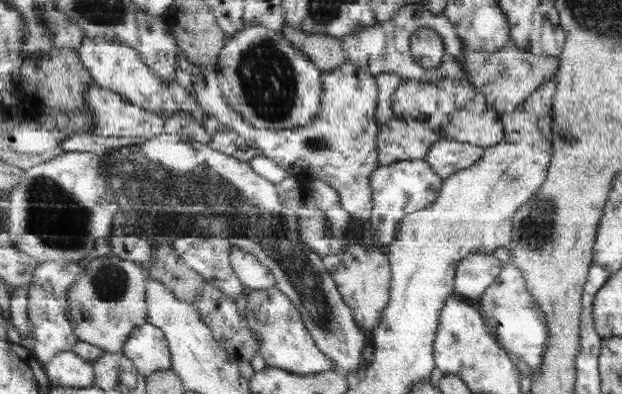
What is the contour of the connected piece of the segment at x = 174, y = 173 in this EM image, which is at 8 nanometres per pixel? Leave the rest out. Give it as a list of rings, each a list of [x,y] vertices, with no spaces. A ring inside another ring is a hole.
[[[83,133],[83,135],[73,135],[73,139],[69,139],[69,143],[65,143],[65,152],[67,151],[92,152],[93,155],[99,156],[99,159],[101,159],[100,173],[108,184],[109,202],[119,205],[123,211],[120,216],[121,231],[129,234],[132,233],[136,236],[148,237],[149,241],[156,245],[162,243],[172,244],[178,235],[205,235],[205,231],[209,231],[211,237],[229,238],[233,246],[236,245],[244,249],[247,253],[256,255],[261,260],[261,263],[269,267],[269,270],[275,277],[276,286],[280,288],[281,291],[285,292],[285,295],[287,295],[289,299],[292,299],[292,302],[300,308],[305,325],[308,327],[308,330],[312,332],[317,347],[320,347],[321,351],[336,363],[337,371],[343,373],[347,377],[353,377],[353,373],[364,364],[364,351],[367,339],[360,324],[356,322],[352,307],[349,307],[349,304],[345,303],[344,296],[341,295],[336,281],[333,280],[332,273],[325,268],[323,256],[313,251],[313,248],[305,243],[303,236],[300,234],[300,217],[297,216],[297,212],[293,211],[291,208],[287,208],[287,206],[281,202],[282,190],[277,184],[272,183],[271,180],[267,180],[264,176],[255,172],[251,165],[242,163],[239,159],[226,155],[224,152],[216,151],[215,148],[210,147],[210,144],[196,143],[190,140],[187,141],[187,139],[181,139],[181,135],[157,135],[157,139],[145,139],[145,143],[141,143],[141,139],[107,138],[105,135]]]

